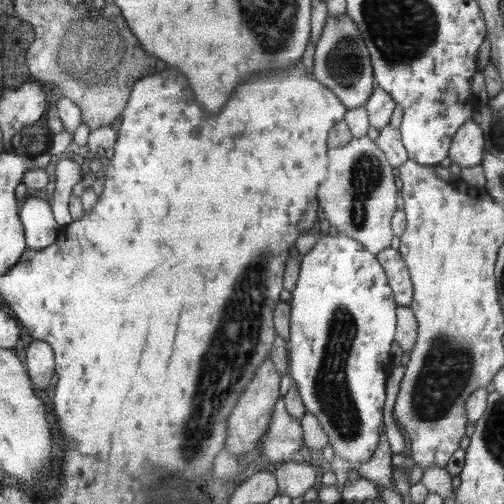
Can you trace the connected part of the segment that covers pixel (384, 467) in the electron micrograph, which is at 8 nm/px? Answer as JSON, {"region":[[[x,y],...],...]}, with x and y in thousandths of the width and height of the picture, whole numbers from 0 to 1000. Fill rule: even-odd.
{"region":[[[756,843],[746,891],[732,915],[714,923],[708,940],[722,952],[734,954],[752,966],[786,976],[780,954],[776,954],[776,933],[780,933],[774,919],[776,903],[772,879],[768,879],[768,867],[764,867],[764,847]]]}

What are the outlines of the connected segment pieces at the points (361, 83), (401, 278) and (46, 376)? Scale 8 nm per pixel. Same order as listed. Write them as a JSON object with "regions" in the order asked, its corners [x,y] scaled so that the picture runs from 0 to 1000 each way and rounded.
{"regions":[[[[685,28],[649,30],[623,87],[619,153],[647,171],[687,216],[720,212],[742,173],[742,155],[724,89],[698,40]]],[[[762,492],[744,504],[756,526],[786,607],[810,609],[817,597],[817,560],[810,536],[788,494]]],[[[65,675],[46,698],[69,770],[93,772],[111,742],[111,706],[95,679]]]]}

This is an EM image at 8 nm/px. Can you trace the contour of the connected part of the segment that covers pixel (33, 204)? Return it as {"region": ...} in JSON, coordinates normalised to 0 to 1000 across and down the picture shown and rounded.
{"region":[[[83,383],[62,385],[44,407],[42,433],[58,490],[83,494],[109,484],[123,450],[109,433],[101,399]]]}

